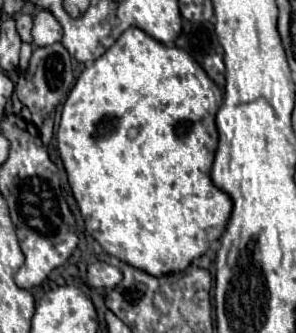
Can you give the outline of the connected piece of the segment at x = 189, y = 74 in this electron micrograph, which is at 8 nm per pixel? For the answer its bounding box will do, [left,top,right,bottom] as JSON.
[56,28,231,277]

